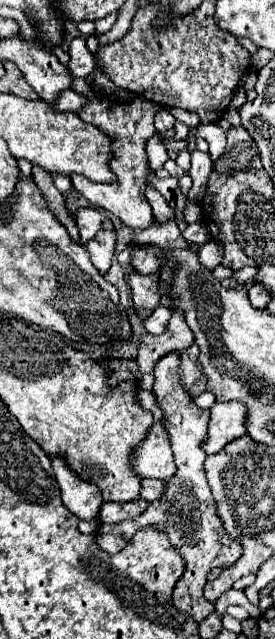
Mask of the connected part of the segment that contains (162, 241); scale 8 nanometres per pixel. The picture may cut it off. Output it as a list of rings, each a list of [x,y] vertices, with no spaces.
[[[174,219],[164,221],[164,223],[154,221],[148,229],[136,233],[134,239],[138,239],[138,243],[152,243],[152,245],[158,245],[158,247],[164,247],[164,249],[186,249],[186,247],[192,247],[194,251],[198,249],[196,245],[190,245],[182,237]]]

